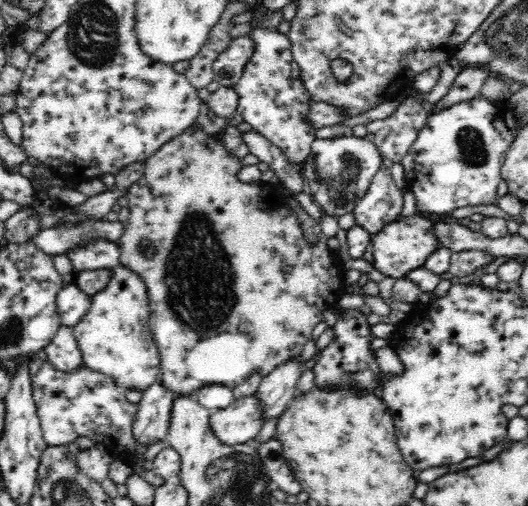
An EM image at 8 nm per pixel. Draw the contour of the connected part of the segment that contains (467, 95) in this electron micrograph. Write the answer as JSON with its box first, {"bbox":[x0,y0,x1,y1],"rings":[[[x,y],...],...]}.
{"bbox":[426,64,493,116],"rings":[[[489,64],[463,66],[458,76],[450,84],[451,86],[449,86],[445,96],[433,103],[431,110],[426,112],[427,116],[433,116],[433,114],[449,109],[451,106],[473,100],[473,98],[480,96],[485,80],[491,76],[493,76],[493,73]]]}

